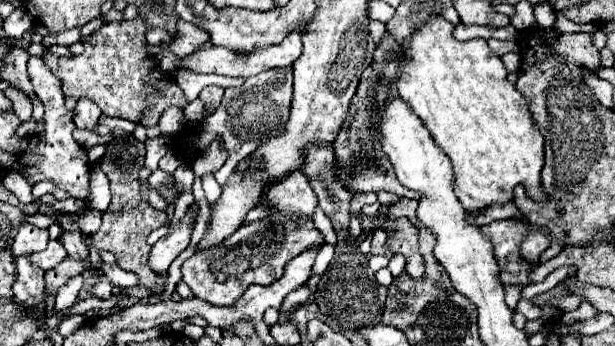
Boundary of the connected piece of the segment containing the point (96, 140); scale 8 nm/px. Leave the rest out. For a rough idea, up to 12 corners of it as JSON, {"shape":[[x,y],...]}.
{"shape":[[74,128],[74,139],[86,149],[108,144],[114,135]]}

